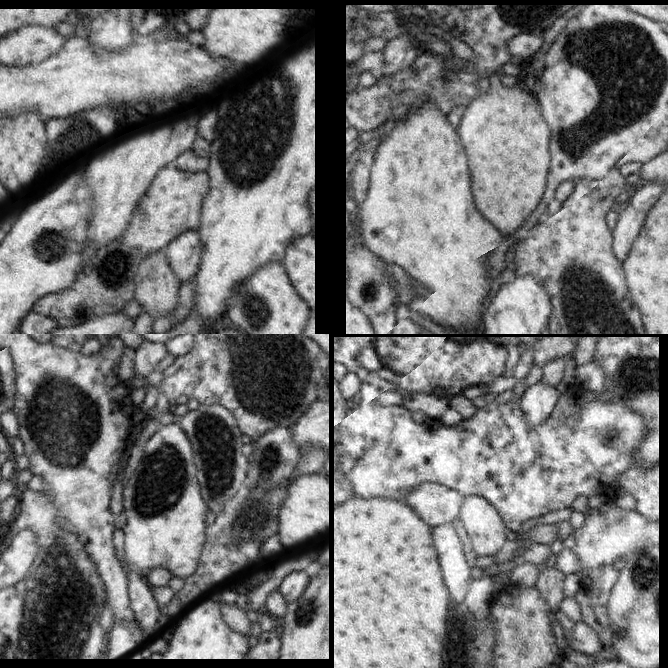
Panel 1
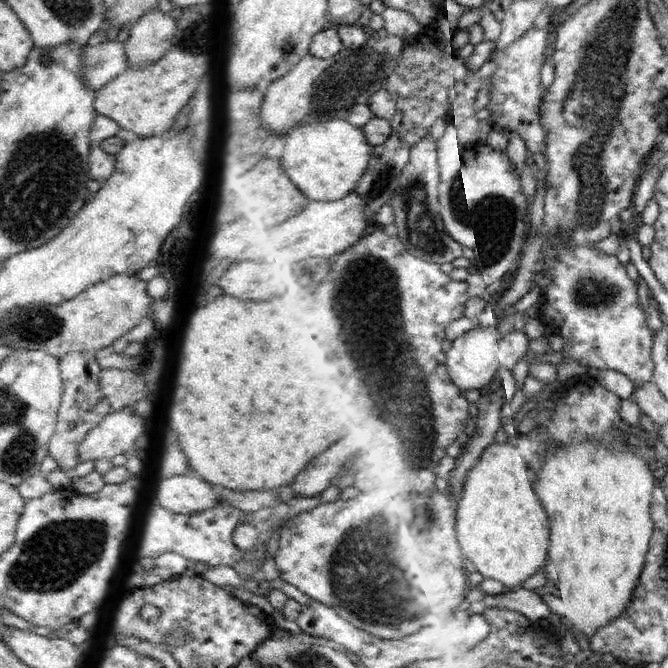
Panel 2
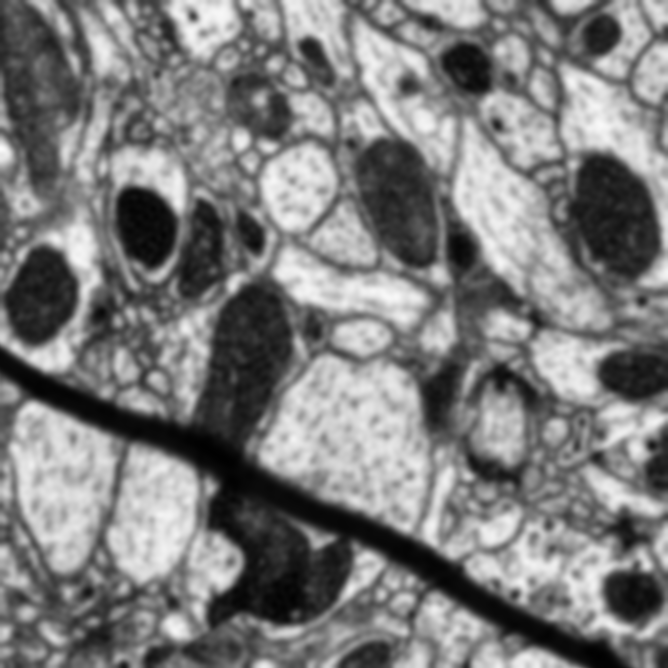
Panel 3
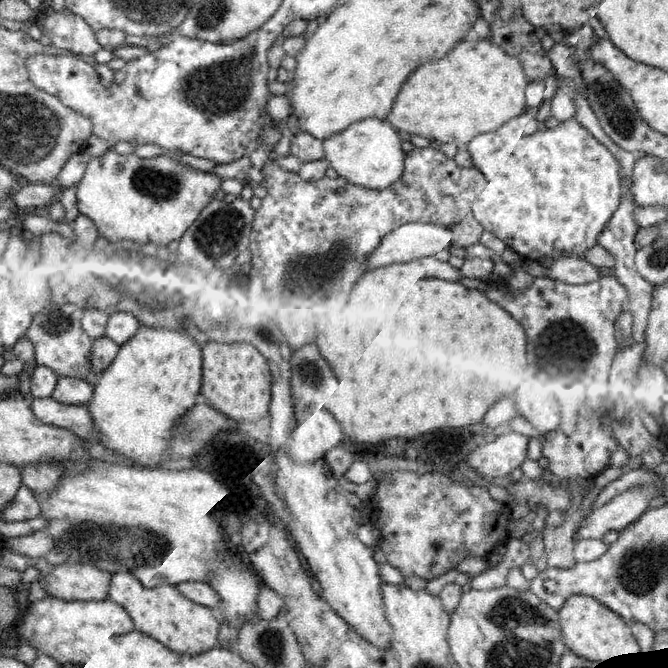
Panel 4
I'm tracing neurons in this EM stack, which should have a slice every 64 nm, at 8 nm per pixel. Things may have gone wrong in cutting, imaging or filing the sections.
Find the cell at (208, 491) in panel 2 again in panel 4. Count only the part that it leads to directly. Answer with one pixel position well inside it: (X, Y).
(542, 409)

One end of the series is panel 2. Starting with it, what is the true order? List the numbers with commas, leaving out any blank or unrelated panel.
2, 3, 1, 4

